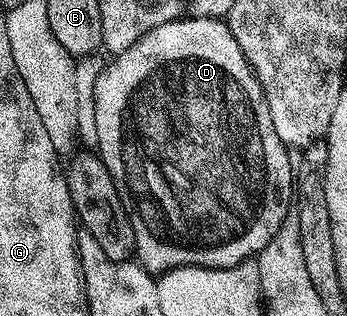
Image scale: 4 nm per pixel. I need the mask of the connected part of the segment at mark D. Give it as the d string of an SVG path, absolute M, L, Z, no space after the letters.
M183 16L176 22L168 24L160 24L156 28L152 28L140 40L136 40L136 44L132 44L132 48L128 48L124 52L113 55L103 65L102 70L98 74L98 79L94 85L94 107L96 108L96 140L98 145L96 153L101 158L102 163L108 168L108 172L112 172L112 180L116 184L116 188L120 192L120 200L130 212L130 223L132 224L132 232L134 233L134 249L136 251L136 261L144 270L149 270L151 275L158 276L167 270L174 270L178 266L212 266L214 268L228 268L235 266L241 262L253 259L261 254L264 247L272 240L272 236L276 236L276 232L284 224L286 215L291 213L292 199L296 194L296 166L292 161L290 163L291 151L282 143L280 136L276 136L276 128L272 128L272 116L268 112L268 104L266 97L262 91L260 80L254 74L254 69L248 64L248 60L244 56L244 52L240 48L240 44L236 44L236 40L232 36L229 25L225 21L216 18L199 18L197 16Z

